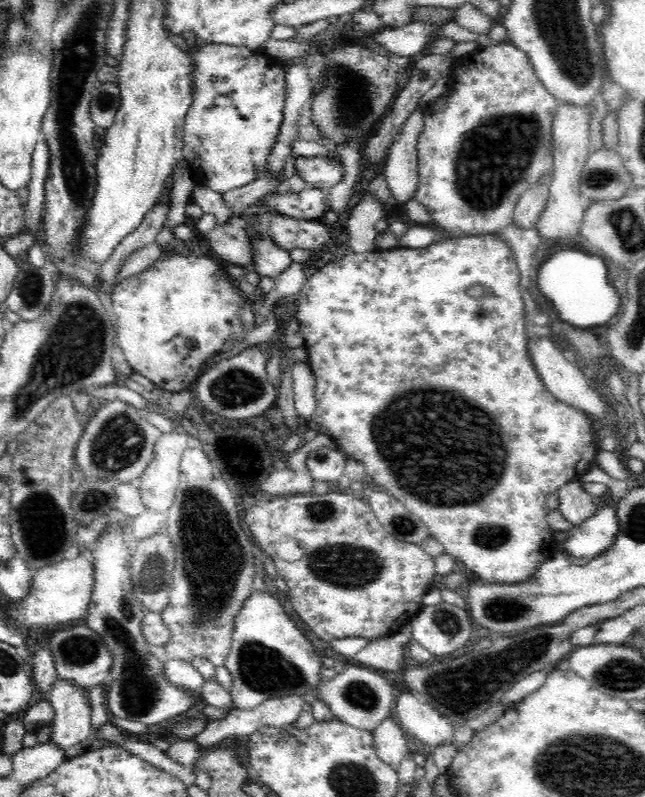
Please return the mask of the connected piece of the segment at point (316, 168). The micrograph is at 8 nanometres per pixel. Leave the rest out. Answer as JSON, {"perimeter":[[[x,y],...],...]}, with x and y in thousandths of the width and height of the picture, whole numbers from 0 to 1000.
{"perimeter":[[[460,194],[459,217],[471,225],[478,235],[499,238],[522,233],[536,218],[527,198],[502,198],[502,196],[474,198]]]}

